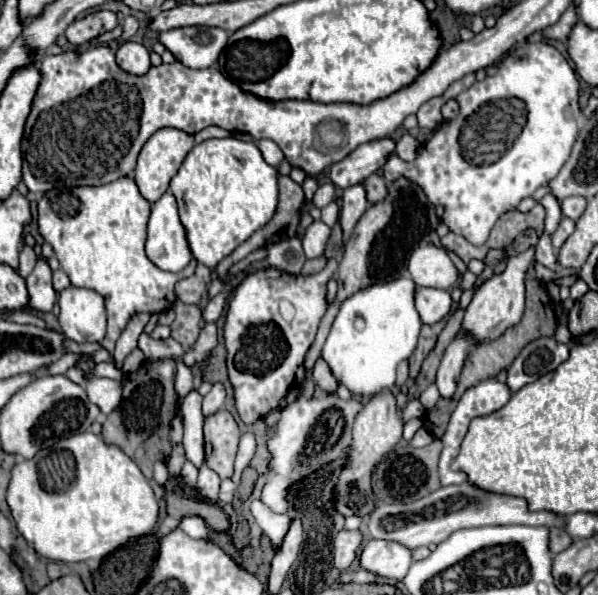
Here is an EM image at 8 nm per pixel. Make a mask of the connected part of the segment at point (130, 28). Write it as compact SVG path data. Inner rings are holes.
M126 16L124 26L122 26L122 36L118 38L118 42L130 40L130 36L134 36L134 34L138 32L138 26L140 26L140 22L138 22L134 16Z

